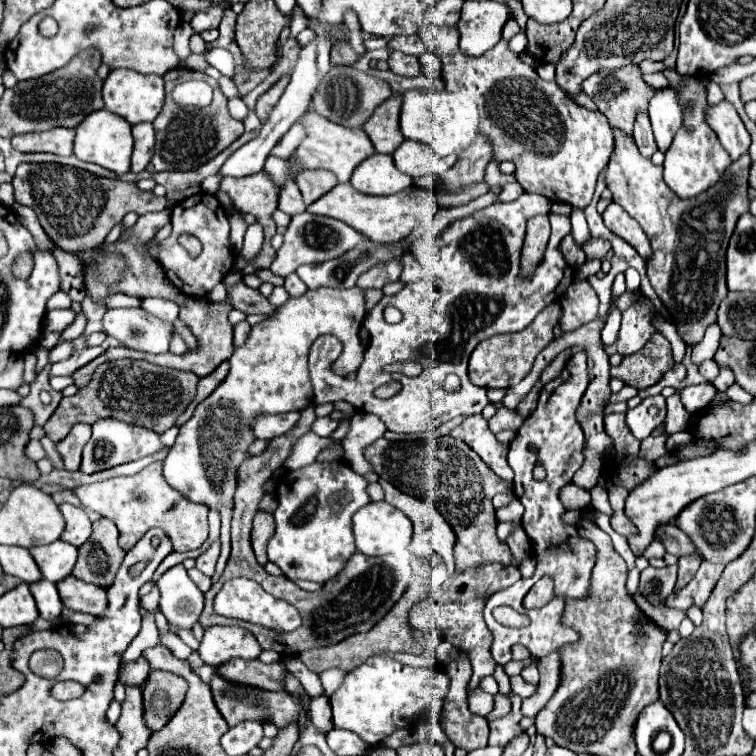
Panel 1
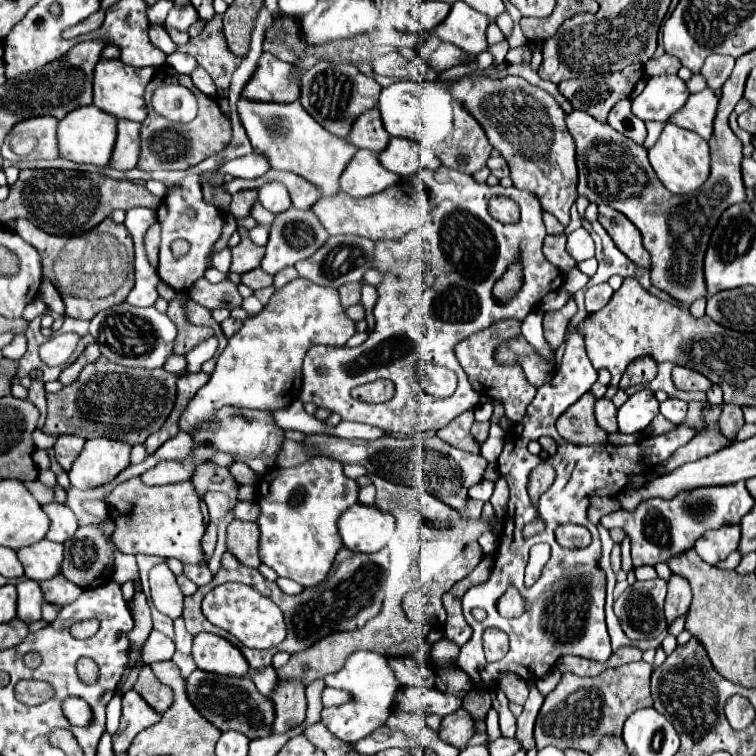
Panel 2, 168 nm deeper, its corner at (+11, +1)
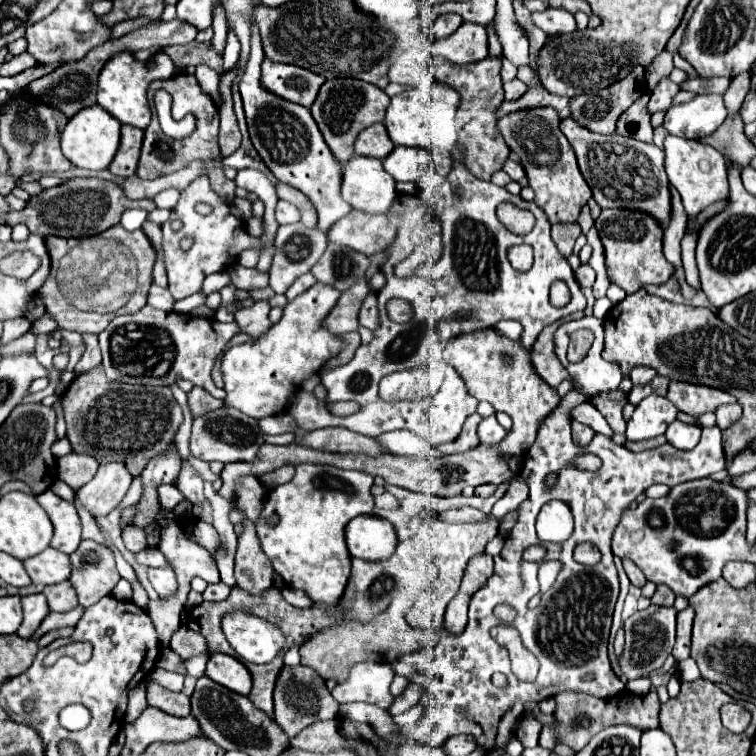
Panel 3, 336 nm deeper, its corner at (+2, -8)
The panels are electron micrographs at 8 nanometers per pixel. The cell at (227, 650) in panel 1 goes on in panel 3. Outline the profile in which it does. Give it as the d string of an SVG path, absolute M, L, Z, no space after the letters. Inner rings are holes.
M210 654L206 676L244 696L248 696L252 690L252 676L248 668L238 658L232 658L228 654Z

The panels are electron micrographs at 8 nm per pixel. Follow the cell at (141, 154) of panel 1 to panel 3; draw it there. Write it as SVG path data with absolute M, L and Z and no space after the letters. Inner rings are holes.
M122 126L122 140L120 140L120 148L110 164L110 172L122 178L134 176L136 168L138 168L138 160L140 160L140 148L142 148L142 138L144 132L140 128L134 126Z

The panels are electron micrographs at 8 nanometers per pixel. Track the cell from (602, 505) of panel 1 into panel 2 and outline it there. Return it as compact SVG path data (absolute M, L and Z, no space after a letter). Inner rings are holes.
M745 483L733 485L717 485L705 489L691 489L689 493L677 493L671 501L661 501L653 497L651 501L641 501L633 513L621 509L601 519L605 529L621 527L631 541L631 559L633 567L641 565L657 565L667 563L671 557L685 553L685 549L693 549L695 541L699 541L705 531L719 529L721 525L739 525L741 517L753 509L755 501L745 489Z

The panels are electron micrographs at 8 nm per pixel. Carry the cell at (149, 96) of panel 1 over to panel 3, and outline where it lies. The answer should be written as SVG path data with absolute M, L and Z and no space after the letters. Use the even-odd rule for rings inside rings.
M122 52L106 62L106 66L100 72L98 82L98 104L110 112L120 124L130 124L136 128L148 128L150 124L150 106L146 104L146 90L148 84L160 78L170 78L174 74L174 64L166 54L154 56L154 66L146 66L146 62L136 62L130 52Z

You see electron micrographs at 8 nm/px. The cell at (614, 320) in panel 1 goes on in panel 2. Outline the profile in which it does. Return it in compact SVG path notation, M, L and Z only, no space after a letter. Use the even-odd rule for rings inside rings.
M607 283L589 287L585 291L585 309L587 309L587 313L595 313L595 311L603 309L609 303L611 295L613 295L613 289Z

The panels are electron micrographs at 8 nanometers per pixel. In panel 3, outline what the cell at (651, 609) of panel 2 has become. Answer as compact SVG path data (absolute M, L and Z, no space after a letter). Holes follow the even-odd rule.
M650 604L646 610L638 610L628 620L624 620L624 632L626 632L626 646L624 646L624 656L620 658L624 676L626 678L648 676L650 672L660 670L664 660L672 652L676 636L676 608Z

